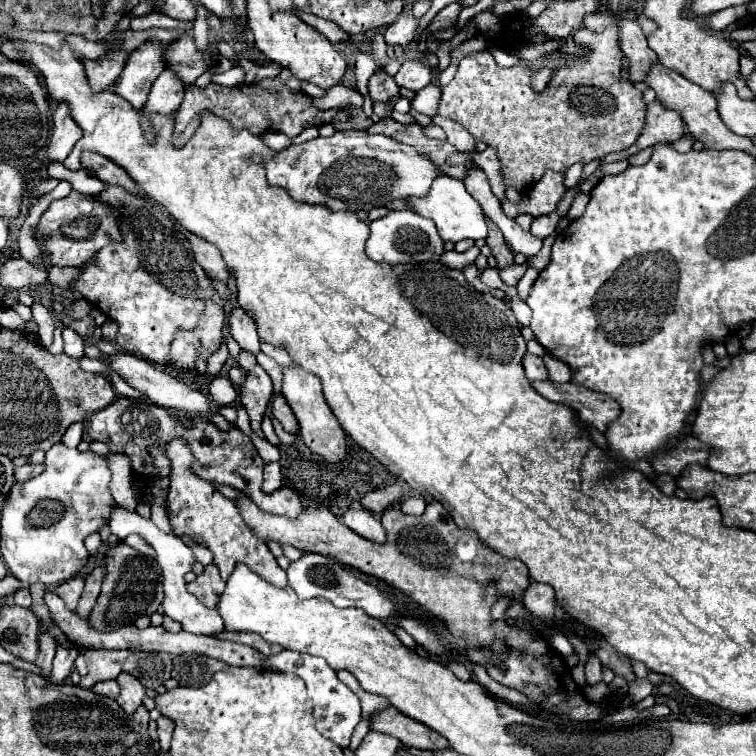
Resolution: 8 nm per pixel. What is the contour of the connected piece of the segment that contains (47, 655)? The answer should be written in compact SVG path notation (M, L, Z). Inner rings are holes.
M41 634L39 636L39 654L33 664L41 670L41 676L45 676L45 678L51 676L51 662L53 662L55 650L57 650L55 640L49 634Z

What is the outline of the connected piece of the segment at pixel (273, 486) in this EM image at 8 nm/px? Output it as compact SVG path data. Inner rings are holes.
M277 462L265 464L265 476L263 476L263 490L273 492L281 486L281 466Z

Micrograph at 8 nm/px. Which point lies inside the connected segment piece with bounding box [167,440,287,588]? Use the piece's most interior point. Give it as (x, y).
(196, 509)

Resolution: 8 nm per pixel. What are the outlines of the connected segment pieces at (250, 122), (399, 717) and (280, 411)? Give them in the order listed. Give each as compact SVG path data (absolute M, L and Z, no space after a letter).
M267 78L261 84L241 84L241 86L233 86L233 88L217 86L217 84L209 84L207 88L187 86L183 104L177 110L177 120L175 120L173 138L171 138L173 146L181 148L181 144L185 144L195 134L195 130L201 124L201 120L199 120L201 112L211 112L211 114L227 120L235 130L245 128L245 130L249 130L253 134L283 132L283 134L287 134L291 138L297 136L307 126L321 126L325 122L331 122L333 116L337 114L337 110L319 112L317 108L311 106L309 96L305 96L301 92L293 92L279 78Z
M387 706L375 714L371 714L369 728L375 732L385 732L389 736L399 738L407 746L415 746L419 750L433 750L433 748L447 748L443 736L433 732L429 726L405 716L393 706Z
M277 396L273 402L271 402L271 414L281 422L281 426L291 432L291 434L297 434L299 432L299 422L295 418L295 414L291 412L285 396Z

